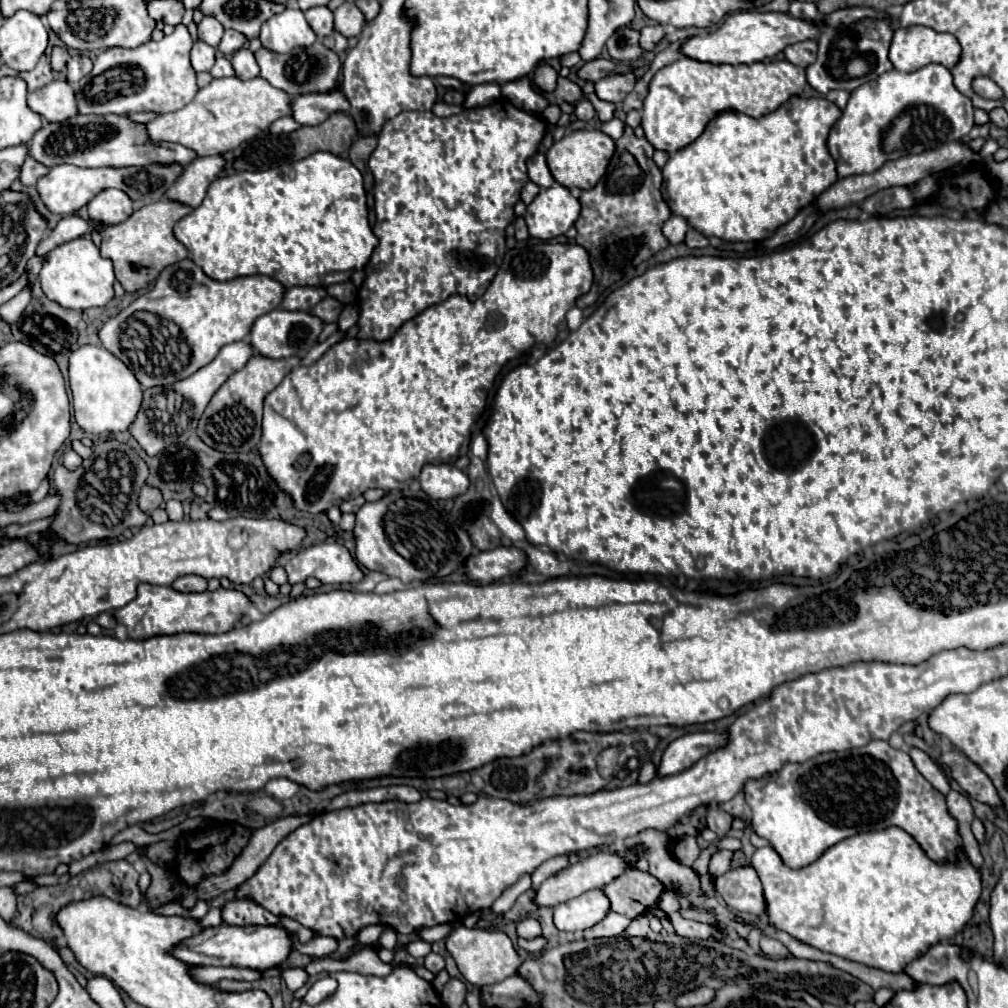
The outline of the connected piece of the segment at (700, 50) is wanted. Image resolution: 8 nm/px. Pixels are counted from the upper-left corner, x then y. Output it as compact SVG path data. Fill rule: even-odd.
M738 11L738 13L730 13L714 33L688 37L680 45L680 53L690 57L690 59L696 59L702 63L712 63L712 65L756 63L756 61L762 61L766 57L778 55L780 51L784 51L784 47L788 47L792 43L798 43L804 39L814 39L818 31L820 31L820 27L814 27L812 21L794 19L786 13Z

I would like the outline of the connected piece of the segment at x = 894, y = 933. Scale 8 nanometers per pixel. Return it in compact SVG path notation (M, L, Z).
M900 827L852 835L824 851L818 861L802 869L790 869L784 865L774 847L756 849L750 863L762 879L768 917L774 927L802 939L802 943L818 947L820 951L890 973L900 973L932 945L948 941L962 931L962 927L972 919L974 905L978 903L982 891L982 875L962 849L956 851L954 863L946 861L940 865L928 859L916 839Z

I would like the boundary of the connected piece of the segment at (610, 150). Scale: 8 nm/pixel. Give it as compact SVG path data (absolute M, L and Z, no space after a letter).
M582 129L582 131L570 131L570 135L564 135L560 141L556 141L548 153L546 153L546 161L550 167L550 173L554 175L554 179L572 189L592 189L600 177L606 173L606 167L610 163L614 155L614 145L612 145L612 137L602 133L600 129Z

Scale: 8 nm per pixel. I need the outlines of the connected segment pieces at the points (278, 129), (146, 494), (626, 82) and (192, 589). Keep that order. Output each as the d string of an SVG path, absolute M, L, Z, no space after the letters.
M282 117L282 119L278 119L278 121L272 123L270 131L272 131L274 135L280 135L280 133L286 133L286 131L296 131L298 127L300 127L300 125L298 125L292 117Z
M142 487L140 495L138 495L138 507L144 511L144 513L152 513L158 505L162 503L162 493L154 487Z
M626 73L626 75L610 75L604 77L596 83L596 95L604 101L612 101L612 103L620 103L624 101L624 97L634 89L636 77L634 73Z
M184 575L184 577L176 579L172 583L172 587L182 593L202 593L202 591L206 591L206 579L198 577L198 575Z

